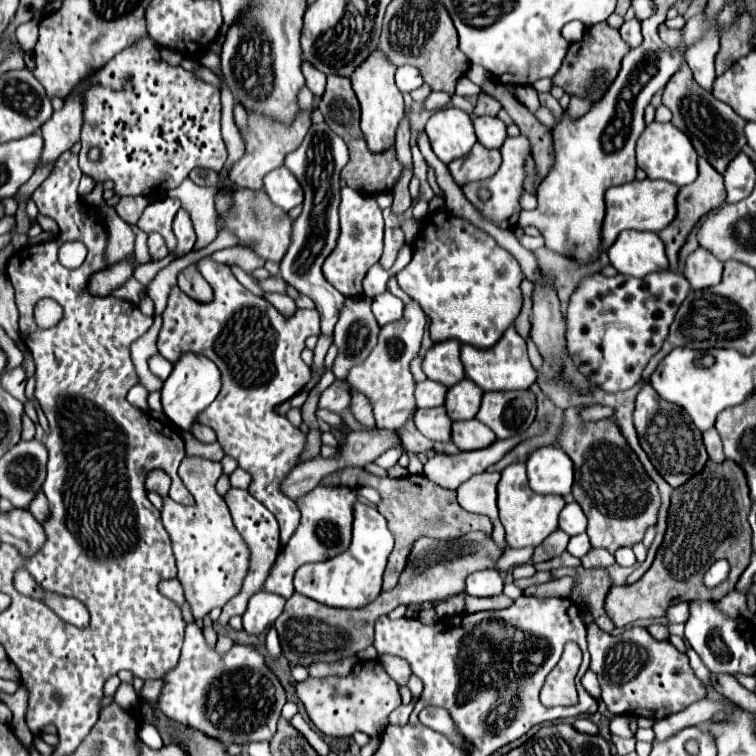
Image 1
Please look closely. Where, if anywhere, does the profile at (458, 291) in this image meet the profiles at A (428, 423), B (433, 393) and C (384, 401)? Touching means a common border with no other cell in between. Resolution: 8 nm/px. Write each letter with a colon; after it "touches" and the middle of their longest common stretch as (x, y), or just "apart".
A: apart
B: apart
C: touches (420, 306)

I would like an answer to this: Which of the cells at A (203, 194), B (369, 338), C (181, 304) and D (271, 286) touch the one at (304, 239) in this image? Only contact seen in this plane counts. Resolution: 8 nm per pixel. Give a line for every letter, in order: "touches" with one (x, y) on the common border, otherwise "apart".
A: apart
B: touches (339, 316)
C: touches (320, 319)
D: touches (283, 278)

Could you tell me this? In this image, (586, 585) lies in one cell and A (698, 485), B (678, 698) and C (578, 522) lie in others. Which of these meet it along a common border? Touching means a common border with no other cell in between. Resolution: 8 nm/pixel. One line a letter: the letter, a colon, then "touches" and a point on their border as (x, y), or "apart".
A: touches (605, 608)
B: touches (601, 628)
C: apart

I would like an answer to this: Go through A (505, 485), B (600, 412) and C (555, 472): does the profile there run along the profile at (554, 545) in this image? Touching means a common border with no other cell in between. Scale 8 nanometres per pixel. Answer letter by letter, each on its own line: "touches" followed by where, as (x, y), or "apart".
A: touches (546, 537)
B: apart
C: apart

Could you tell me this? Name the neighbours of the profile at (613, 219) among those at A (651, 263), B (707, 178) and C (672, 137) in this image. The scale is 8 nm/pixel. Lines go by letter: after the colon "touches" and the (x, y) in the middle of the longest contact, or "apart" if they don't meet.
A: touches (631, 229)
B: touches (676, 212)
C: touches (664, 180)

